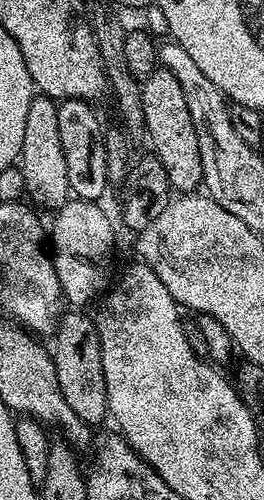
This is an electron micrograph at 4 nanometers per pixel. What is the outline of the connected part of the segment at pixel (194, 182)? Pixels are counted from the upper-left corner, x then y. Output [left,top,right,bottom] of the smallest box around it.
[141,69,203,193]

